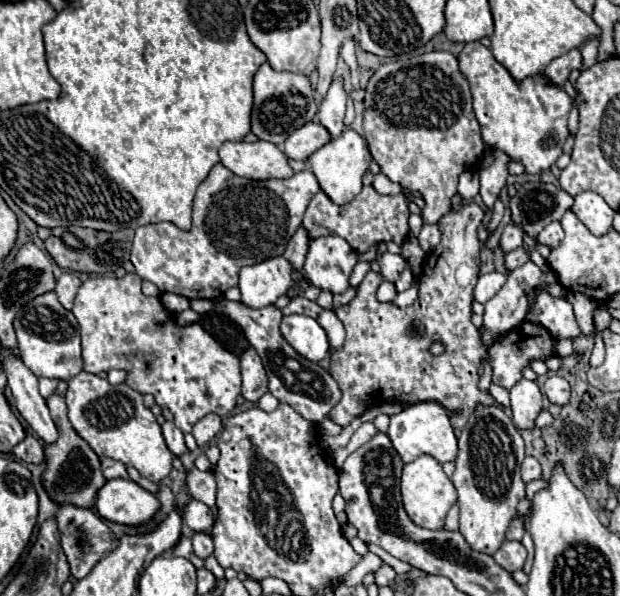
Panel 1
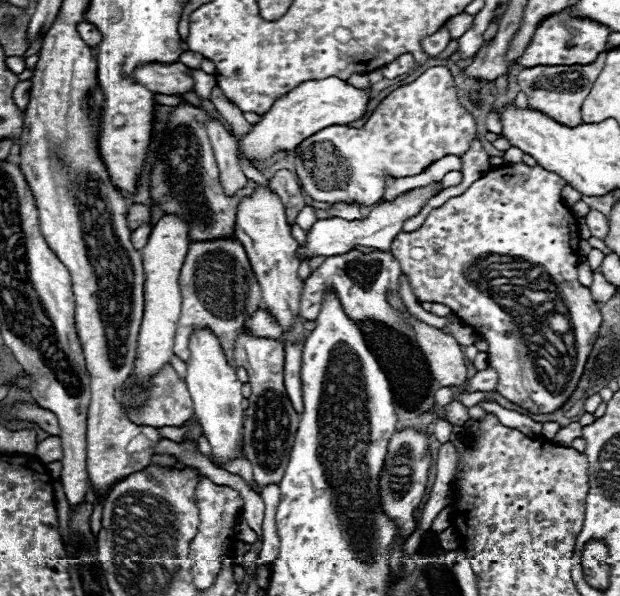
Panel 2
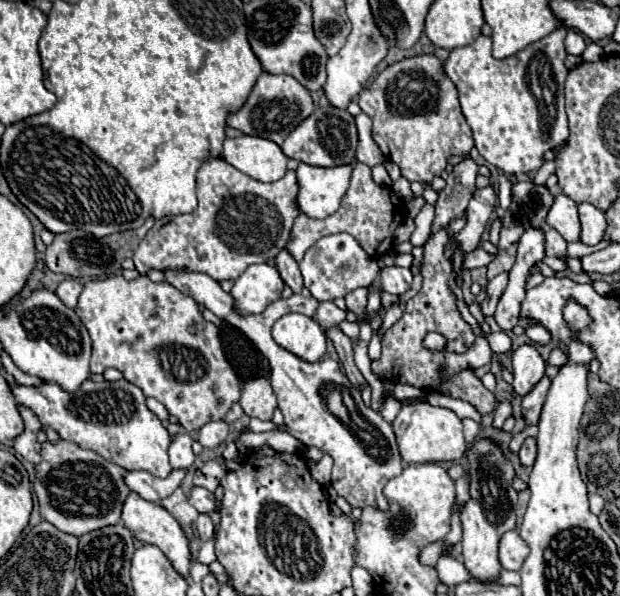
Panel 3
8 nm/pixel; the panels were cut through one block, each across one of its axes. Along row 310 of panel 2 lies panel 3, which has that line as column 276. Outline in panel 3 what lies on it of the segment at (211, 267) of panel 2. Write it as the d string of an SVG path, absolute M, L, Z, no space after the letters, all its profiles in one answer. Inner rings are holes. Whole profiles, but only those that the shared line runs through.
M212 158L200 166L196 188L198 208L194 212L156 220L140 242L134 252L134 264L140 274L152 268L186 268L204 272L218 282L236 280L250 264L272 262L286 246L292 222L298 216L298 206L294 202L298 182L294 170L266 184L242 174L224 158ZM218 188L226 188L226 194L218 194Z

